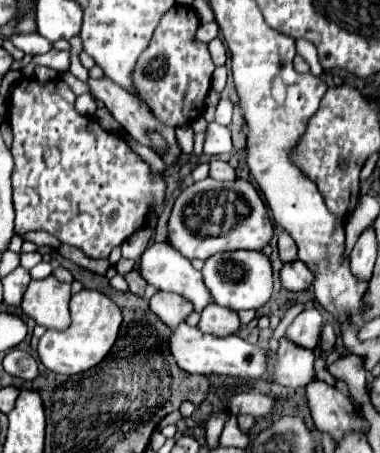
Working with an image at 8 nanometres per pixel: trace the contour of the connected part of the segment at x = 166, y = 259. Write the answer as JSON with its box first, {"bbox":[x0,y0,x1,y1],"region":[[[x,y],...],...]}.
{"bbox":[141,243,211,313],"region":[[[151,243],[143,257],[141,257],[141,275],[147,283],[155,285],[159,291],[173,291],[179,293],[181,297],[185,297],[187,301],[193,303],[193,311],[201,313],[205,309],[205,305],[211,303],[211,293],[209,289],[205,289],[201,271],[197,271],[189,259],[181,257],[181,253],[177,253],[177,249],[173,249],[169,243]]]}

